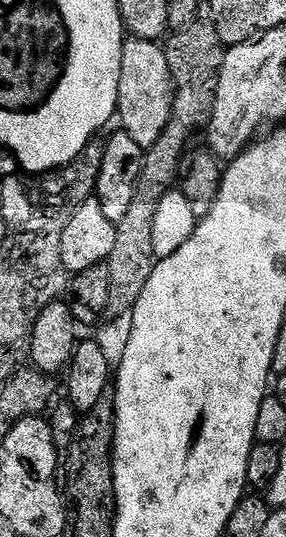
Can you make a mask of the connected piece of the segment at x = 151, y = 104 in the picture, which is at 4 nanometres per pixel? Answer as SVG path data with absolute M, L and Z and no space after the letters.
M124 40L121 55L121 83L119 84L119 107L117 121L120 121L122 132L133 135L133 140L145 151L150 149L157 139L161 139L161 131L165 131L165 123L171 118L171 99L173 86L167 55L162 44L154 41Z

